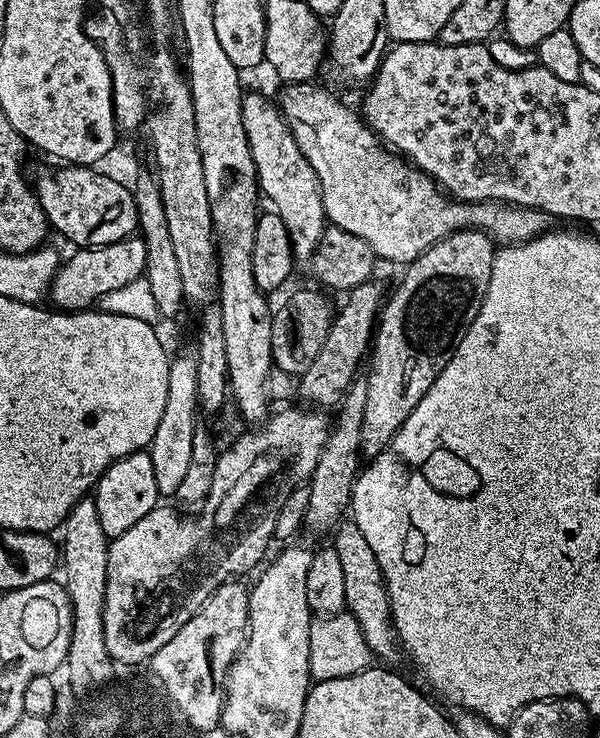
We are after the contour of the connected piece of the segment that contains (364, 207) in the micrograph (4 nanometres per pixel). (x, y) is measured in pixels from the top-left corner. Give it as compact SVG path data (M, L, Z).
M312 82L288 84L285 87L285 92L281 94L280 100L278 99L278 107L284 113L284 120L294 134L294 142L298 142L298 150L302 150L302 154L306 154L306 162L310 162L310 166L314 166L314 174L318 176L318 182L322 190L322 202L324 203L324 214L327 223L333 228L341 228L350 234L358 234L358 238L363 238L366 242L370 242L370 250L374 250L374 254L381 261L389 260L392 264L407 266L419 258L426 250L430 250L430 246L434 246L442 238L467 228L476 228L480 232L485 232L491 240L500 246L525 244L527 240L533 240L535 236L543 236L544 233L553 231L554 218L549 212L543 212L537 208L523 208L517 204L501 204L499 200L474 200L469 202L467 200L457 200L449 196L431 176L425 174L420 168L413 168L403 156L385 147L380 137L372 131L372 127L365 122L363 115L357 109L355 112L354 109L347 108L334 93L327 92L324 88L315 88L314 85L315 83Z

